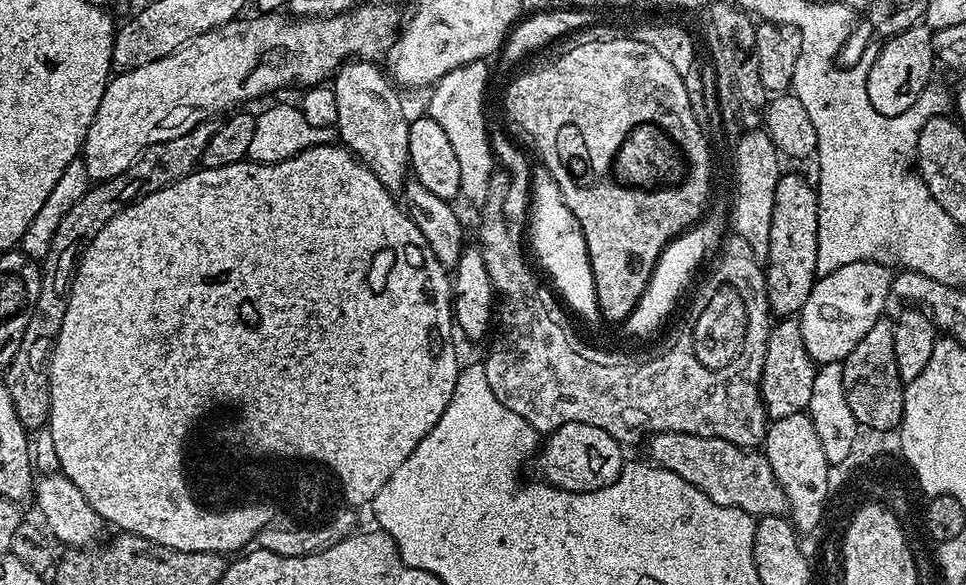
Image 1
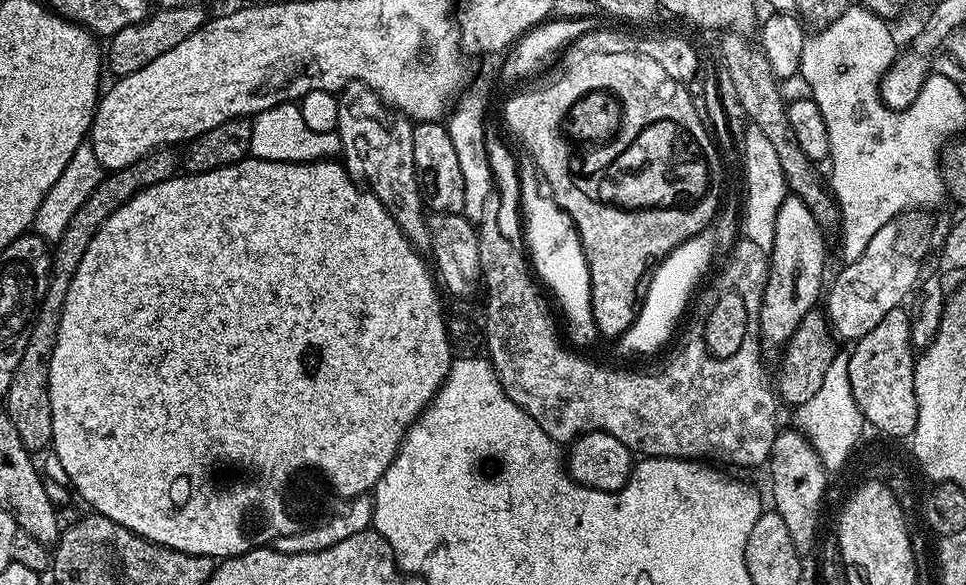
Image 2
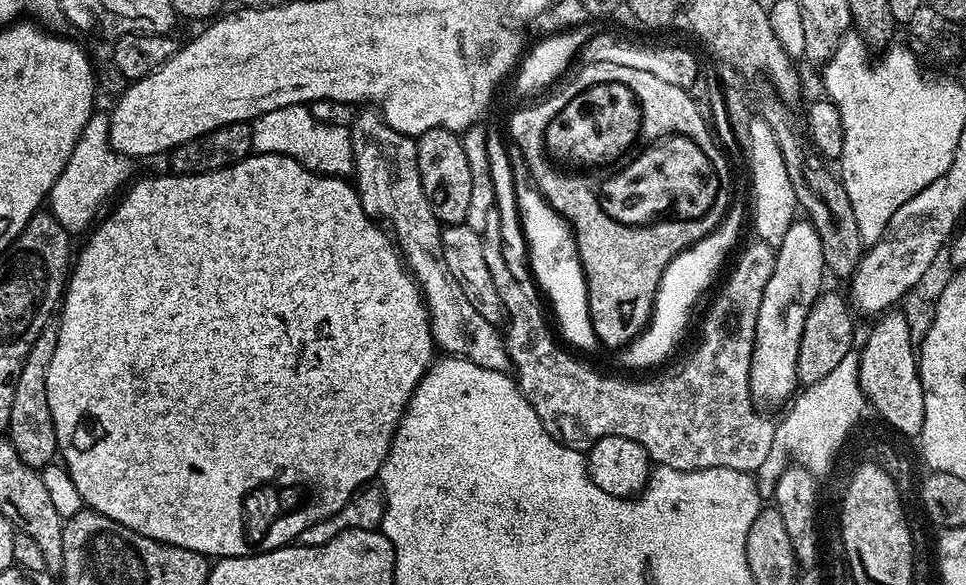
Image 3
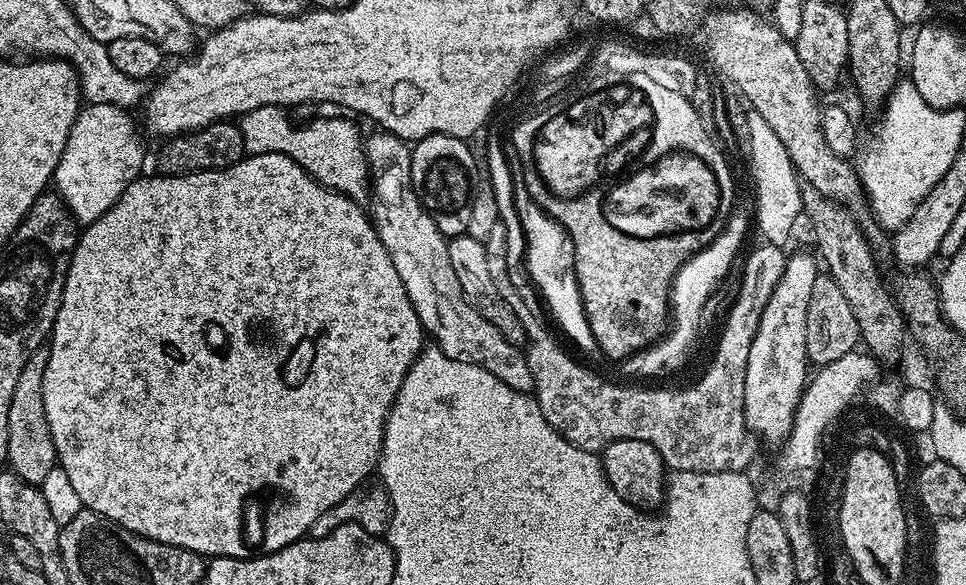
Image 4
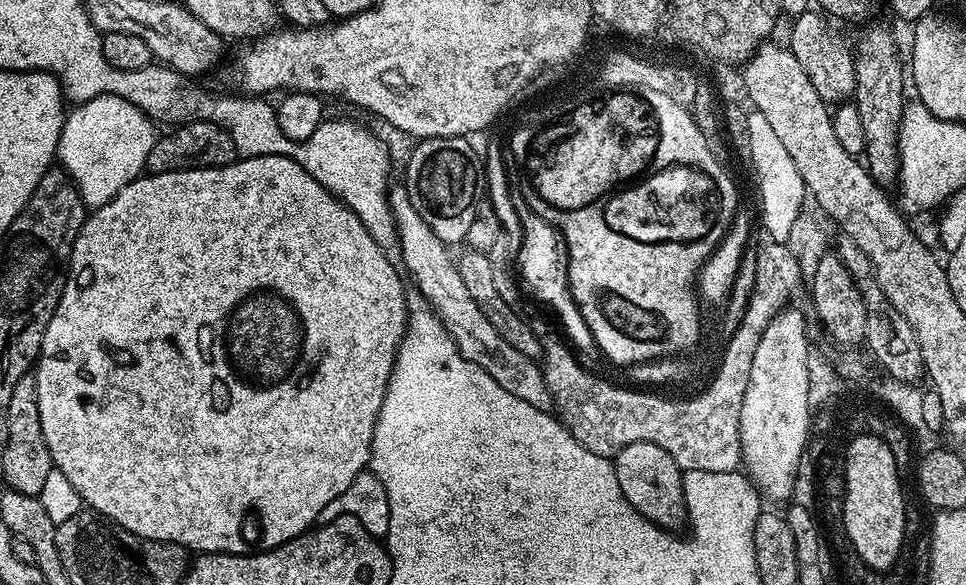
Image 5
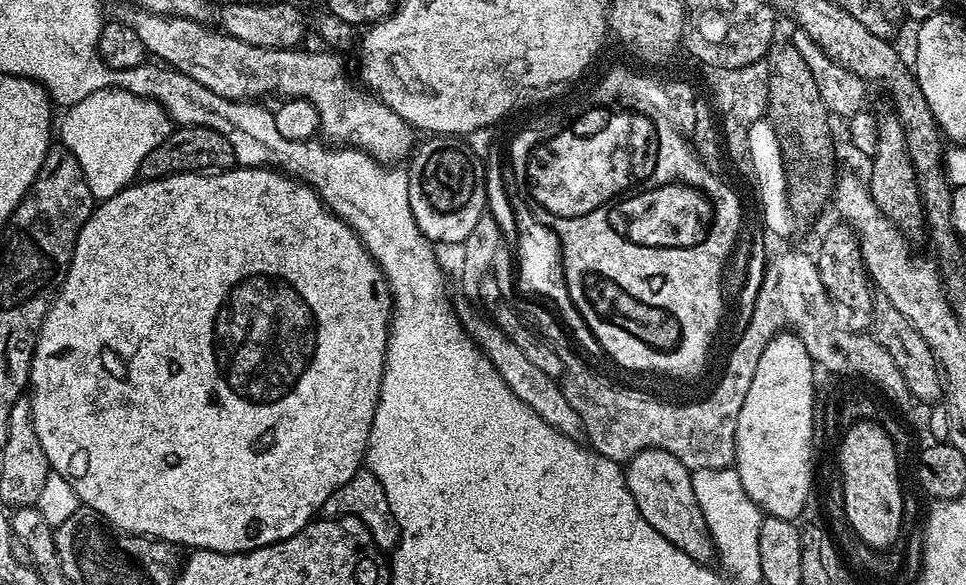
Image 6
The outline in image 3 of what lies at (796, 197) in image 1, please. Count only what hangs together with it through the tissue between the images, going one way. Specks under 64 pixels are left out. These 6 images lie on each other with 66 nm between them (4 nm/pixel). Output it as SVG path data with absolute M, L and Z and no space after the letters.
M799 218L787 225L784 236L778 242L772 262L770 282L766 282L766 290L762 294L762 306L758 306L756 315L756 337L752 348L752 361L748 374L748 389L752 392L752 399L757 405L780 404L789 399L797 391L796 363L800 353L800 339L802 330L806 326L806 314L812 306L814 294L821 291L820 283L826 277L824 255L818 234L814 226L806 218Z

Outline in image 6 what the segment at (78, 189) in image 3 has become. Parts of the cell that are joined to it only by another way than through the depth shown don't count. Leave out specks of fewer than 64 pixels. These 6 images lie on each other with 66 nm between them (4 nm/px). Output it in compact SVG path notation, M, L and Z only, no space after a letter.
M106 88L82 98L58 120L58 140L78 158L93 201L114 198L137 179L142 158L174 131L172 119L156 100L147 100L121 88Z

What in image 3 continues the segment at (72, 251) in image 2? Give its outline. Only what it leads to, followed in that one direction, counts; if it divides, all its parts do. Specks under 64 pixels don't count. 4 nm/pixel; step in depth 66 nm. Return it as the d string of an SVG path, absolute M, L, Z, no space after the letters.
M52 326L44 328L42 334L34 338L34 346L30 346L30 354L26 354L12 386L6 439L18 452L18 458L22 458L26 466L37 470L44 469L58 456L54 418L50 414L50 402L46 398L46 374L50 370L50 361L54 359L55 345L56 328Z

